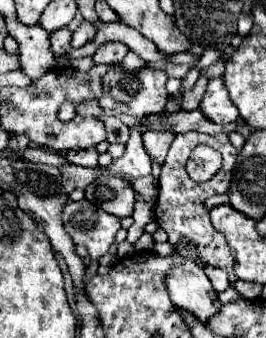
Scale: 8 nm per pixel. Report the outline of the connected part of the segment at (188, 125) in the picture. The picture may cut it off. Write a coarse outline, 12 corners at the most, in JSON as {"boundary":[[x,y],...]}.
{"boundary":[[200,109],[168,117],[150,115],[140,131],[168,129],[174,133],[222,131],[206,121]]}

